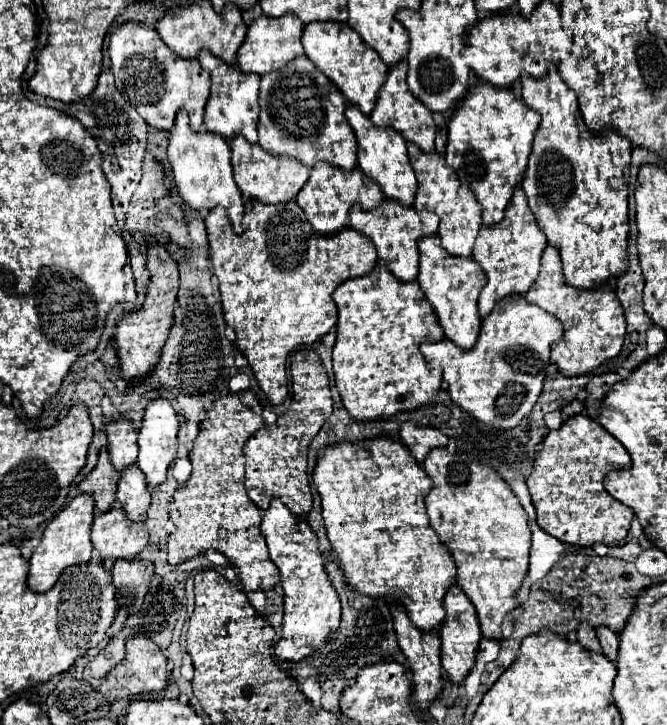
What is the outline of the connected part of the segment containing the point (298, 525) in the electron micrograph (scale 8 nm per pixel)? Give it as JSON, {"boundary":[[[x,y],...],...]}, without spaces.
{"boundary":[[[274,498],[262,518],[262,534],[266,538],[270,558],[280,570],[284,588],[284,622],[282,636],[274,648],[280,660],[304,660],[332,638],[340,624],[340,598],[324,568],[324,556],[318,550],[318,538],[308,520],[292,514],[278,498]]]}

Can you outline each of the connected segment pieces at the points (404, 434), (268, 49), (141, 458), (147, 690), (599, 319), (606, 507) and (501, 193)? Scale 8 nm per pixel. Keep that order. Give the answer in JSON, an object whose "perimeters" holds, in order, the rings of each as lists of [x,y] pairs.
{"perimeters":[[[[404,422],[400,426],[400,438],[410,448],[410,452],[416,456],[416,460],[420,464],[432,448],[448,444],[448,438],[440,430],[428,428],[428,426],[418,426],[412,422]]],[[[288,12],[286,16],[280,16],[280,18],[268,18],[268,16],[256,18],[248,26],[246,38],[244,38],[242,46],[238,48],[238,68],[242,72],[252,72],[252,74],[264,76],[268,72],[274,72],[274,70],[286,66],[290,60],[304,54],[304,48],[300,44],[302,30],[304,30],[304,24],[292,12]]],[[[156,398],[152,400],[146,410],[144,410],[144,418],[142,418],[142,428],[138,432],[138,460],[136,464],[140,466],[140,470],[146,474],[148,480],[148,488],[154,490],[158,484],[162,484],[166,480],[166,472],[170,462],[176,458],[176,450],[178,450],[178,416],[174,412],[174,408],[170,406],[168,400],[164,398]]],[[[136,634],[126,640],[126,656],[102,680],[100,692],[104,698],[116,700],[116,698],[124,698],[124,696],[142,694],[142,692],[144,694],[158,694],[164,688],[166,688],[166,658],[164,658],[162,650],[144,634]]],[[[548,246],[544,250],[540,276],[524,294],[524,298],[540,306],[542,310],[554,314],[564,324],[564,336],[560,342],[552,346],[552,356],[550,356],[550,362],[554,362],[562,374],[578,376],[592,372],[604,360],[618,356],[618,352],[622,350],[626,334],[626,318],[614,288],[610,284],[602,284],[590,290],[582,290],[566,284],[560,252],[556,248]]],[[[586,414],[572,416],[558,430],[550,430],[542,442],[542,450],[538,452],[538,456],[534,460],[532,474],[526,480],[530,496],[532,496],[532,504],[538,514],[538,526],[546,534],[558,538],[560,542],[576,544],[576,546],[592,546],[596,542],[604,542],[606,546],[612,546],[612,544],[624,540],[630,530],[634,512],[628,506],[624,506],[622,502],[614,500],[604,490],[604,476],[610,470],[628,468],[630,464],[632,464],[632,460],[630,460],[628,450],[610,432],[606,432],[598,422],[594,422]]],[[[478,82],[452,112],[444,156],[446,162],[458,170],[460,180],[470,184],[482,204],[484,224],[492,226],[504,218],[504,208],[512,198],[512,190],[526,172],[532,138],[538,124],[540,116],[528,108],[512,88],[494,88],[484,82]]]]}

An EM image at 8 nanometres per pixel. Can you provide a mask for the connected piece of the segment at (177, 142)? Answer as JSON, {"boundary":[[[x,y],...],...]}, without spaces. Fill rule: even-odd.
{"boundary":[[[186,110],[178,112],[168,144],[168,158],[172,164],[178,194],[194,210],[212,210],[214,206],[224,206],[234,224],[234,230],[242,232],[244,204],[242,204],[242,192],[238,192],[238,186],[234,182],[230,156],[232,152],[226,138],[212,132],[194,132],[188,122],[188,112]]]}

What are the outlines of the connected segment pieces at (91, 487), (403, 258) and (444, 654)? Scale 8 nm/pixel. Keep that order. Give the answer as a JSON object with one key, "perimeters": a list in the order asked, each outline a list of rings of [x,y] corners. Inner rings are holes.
{"perimeters":[[[[102,448],[96,468],[78,484],[78,490],[90,492],[96,498],[96,510],[106,512],[116,500],[118,480],[120,480],[120,472],[112,466],[108,448]]],[[[384,200],[374,210],[362,210],[352,208],[350,210],[350,226],[362,234],[366,234],[376,250],[378,250],[378,262],[386,264],[396,278],[402,278],[402,282],[412,282],[418,276],[418,248],[416,242],[422,236],[422,222],[418,212],[412,206],[402,206],[398,200]]],[[[452,584],[450,590],[446,592],[444,610],[446,610],[446,618],[444,618],[442,630],[440,630],[440,640],[442,640],[440,660],[442,660],[444,670],[448,672],[448,678],[452,682],[462,682],[476,662],[476,652],[478,652],[480,638],[482,638],[480,624],[478,624],[478,618],[476,618],[474,604],[466,598],[466,594],[458,588],[458,584]]]]}

